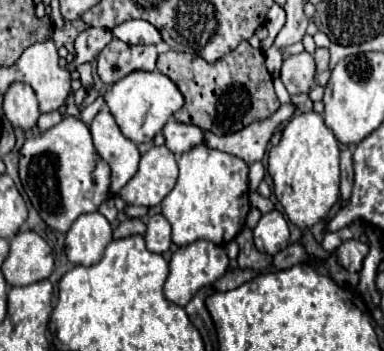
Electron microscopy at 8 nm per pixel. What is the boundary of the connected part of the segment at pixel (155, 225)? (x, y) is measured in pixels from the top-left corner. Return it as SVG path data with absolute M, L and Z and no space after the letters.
M155 213L149 217L145 241L147 241L147 249L151 253L169 251L169 247L171 247L171 225L161 213Z

